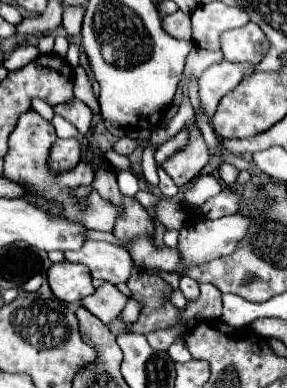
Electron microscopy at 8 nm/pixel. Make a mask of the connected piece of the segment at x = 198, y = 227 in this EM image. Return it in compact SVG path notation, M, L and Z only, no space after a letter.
M229 215L215 221L189 223L181 229L179 251L185 265L199 265L221 255L231 255L245 237L251 219L247 215Z

